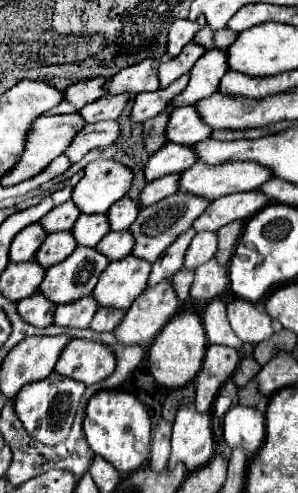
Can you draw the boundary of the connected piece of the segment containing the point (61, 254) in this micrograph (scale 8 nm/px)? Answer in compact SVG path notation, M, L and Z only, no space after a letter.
M60 231L60 233L50 233L44 243L40 245L34 261L42 267L42 269L50 269L54 265L58 265L60 261L64 261L72 251L76 249L76 241L72 241L72 233L70 231Z

